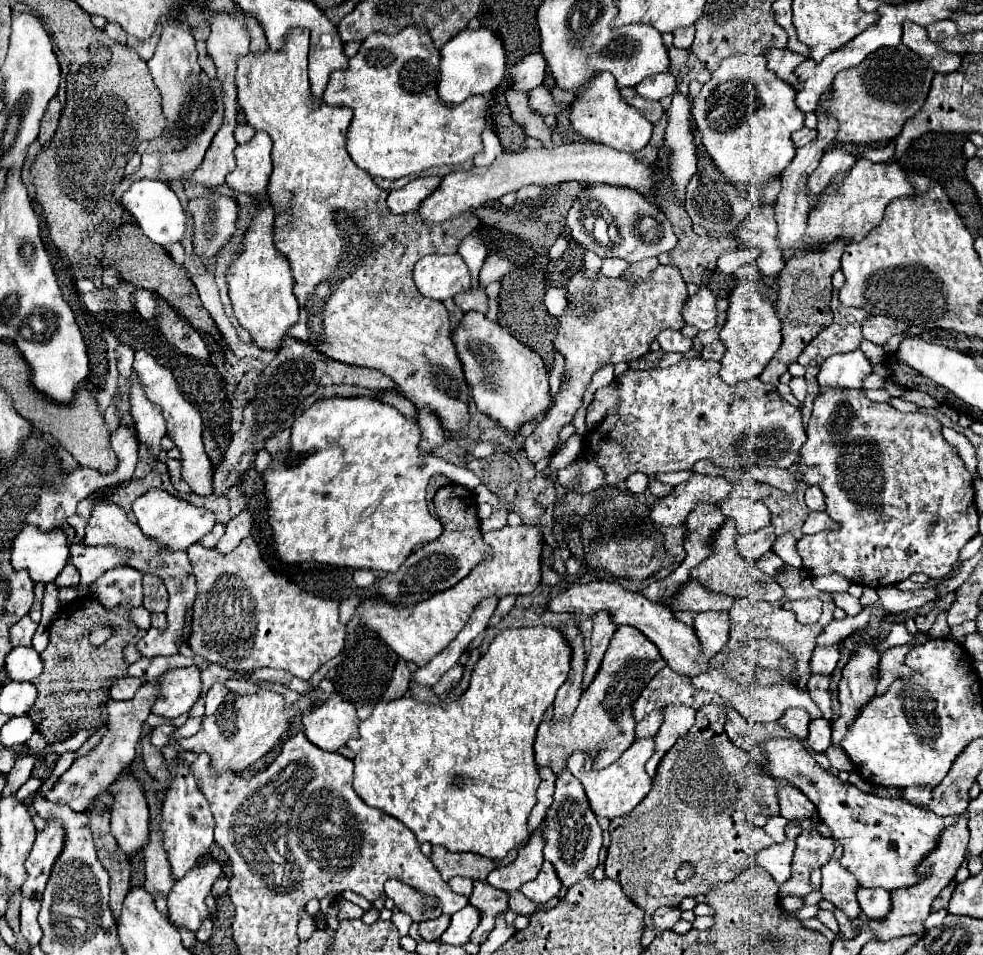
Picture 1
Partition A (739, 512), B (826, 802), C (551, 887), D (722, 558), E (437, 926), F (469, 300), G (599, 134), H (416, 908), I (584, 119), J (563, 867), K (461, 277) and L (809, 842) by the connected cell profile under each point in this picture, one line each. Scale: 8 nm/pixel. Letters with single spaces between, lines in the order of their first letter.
A
B
C
D
E
F
G I
H
J
K
L

